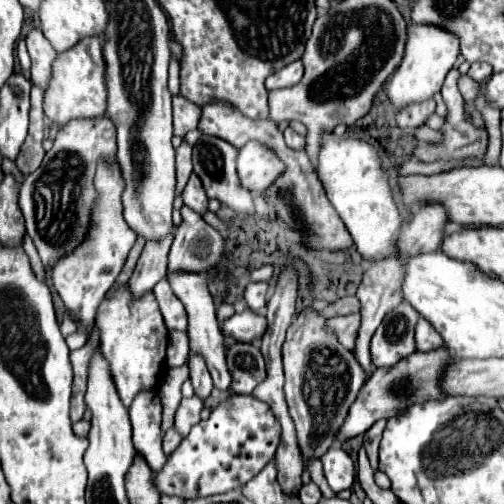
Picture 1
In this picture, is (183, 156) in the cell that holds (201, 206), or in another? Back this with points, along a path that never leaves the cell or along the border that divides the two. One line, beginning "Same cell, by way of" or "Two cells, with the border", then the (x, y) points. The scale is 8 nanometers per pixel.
Two cells, with the border (181, 196), (181, 193), (184, 191), (184, 188), (188, 183), (190, 174), (193, 171)

